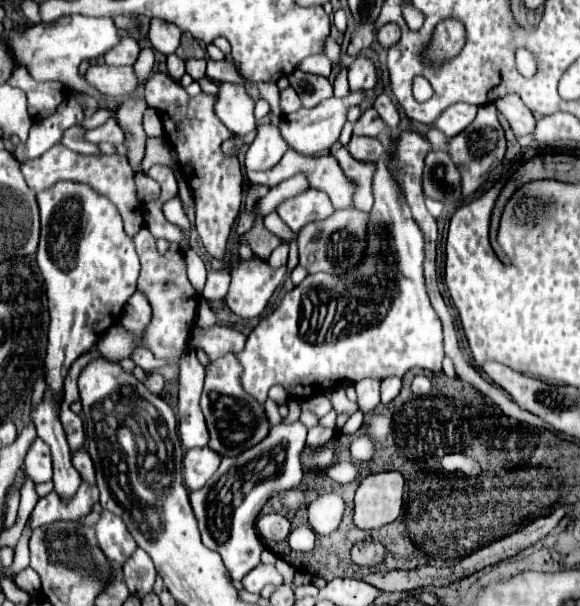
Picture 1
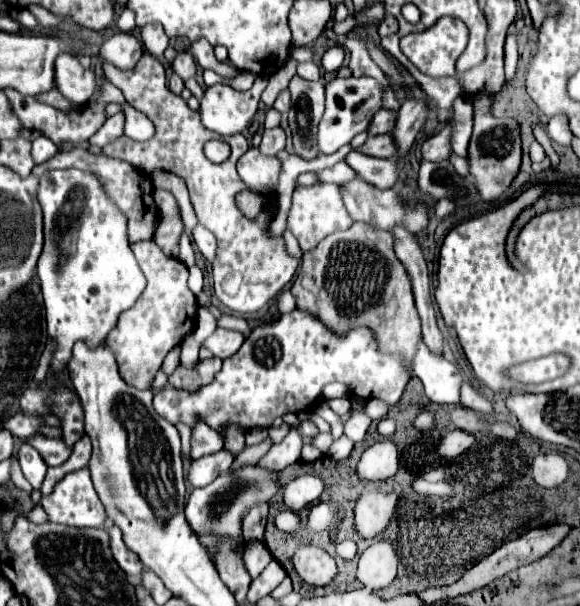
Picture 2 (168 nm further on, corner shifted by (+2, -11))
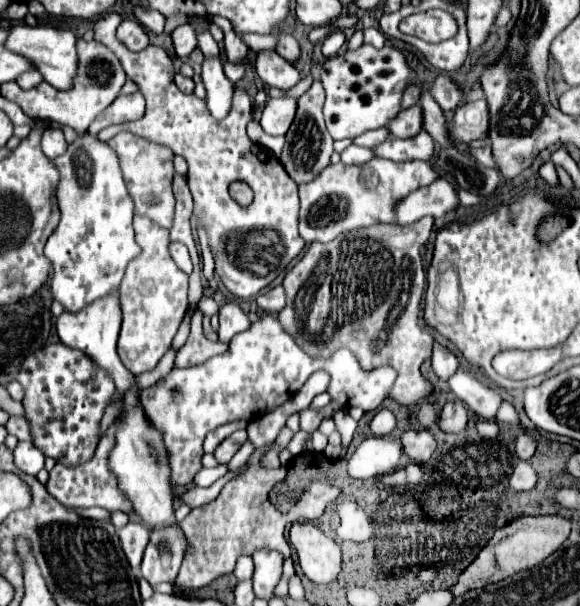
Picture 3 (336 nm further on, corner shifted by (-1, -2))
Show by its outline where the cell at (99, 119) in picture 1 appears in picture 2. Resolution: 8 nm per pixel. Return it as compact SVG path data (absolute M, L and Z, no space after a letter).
M127 32L113 34L101 46L101 56L105 60L109 60L111 64L115 64L117 68L121 68L121 70L135 68L141 54L143 54L141 42L135 36L127 34Z

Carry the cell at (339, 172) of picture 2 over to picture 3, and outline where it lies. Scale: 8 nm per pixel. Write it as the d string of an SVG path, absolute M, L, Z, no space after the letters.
M350 145L348 149L342 151L342 163L346 165L364 165L366 161L370 161L374 155L372 155L372 149L366 149L366 147L358 147L358 145Z

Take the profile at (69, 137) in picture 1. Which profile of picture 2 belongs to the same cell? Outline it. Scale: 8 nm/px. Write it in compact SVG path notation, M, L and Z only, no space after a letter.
M107 78L101 80L101 92L99 92L99 98L97 100L91 100L89 104L81 106L77 112L61 112L49 104L41 104L37 102L33 96L23 96L15 90L5 90L5 96L9 98L9 104L11 104L11 110L15 112L15 116L19 118L19 122L25 126L25 128L33 128L33 130L41 130L47 138L51 138L57 146L63 142L63 140L69 140L69 142L87 142L101 126L103 126L103 120L105 120L105 108L109 102L119 102L123 100L123 94L119 88L115 88Z

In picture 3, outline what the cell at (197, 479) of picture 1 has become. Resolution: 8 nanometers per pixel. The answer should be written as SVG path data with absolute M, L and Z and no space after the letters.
M236 431L236 433L232 433L228 439L224 439L224 441L216 447L216 451L214 451L216 461L218 461L218 463L228 463L228 461L232 459L232 455L242 447L244 439L246 439L246 431Z

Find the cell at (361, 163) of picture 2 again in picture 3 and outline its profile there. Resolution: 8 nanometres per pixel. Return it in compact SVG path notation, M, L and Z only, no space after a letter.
M420 131L412 139L386 139L384 143L372 147L374 157L390 159L390 161L414 161L424 159L428 161L434 155L434 141L426 131Z

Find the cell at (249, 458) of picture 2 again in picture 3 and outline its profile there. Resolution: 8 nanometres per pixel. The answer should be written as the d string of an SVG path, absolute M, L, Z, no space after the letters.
M218 465L214 469L200 469L194 477L194 483L198 487L210 487L214 481L218 481L222 475L226 475L228 471L228 465Z

